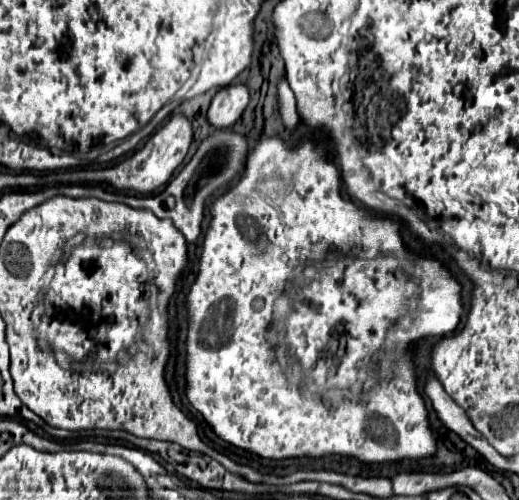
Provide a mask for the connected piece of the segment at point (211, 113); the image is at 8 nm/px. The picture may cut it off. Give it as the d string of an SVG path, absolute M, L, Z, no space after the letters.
M229 85L221 89L209 109L207 109L207 121L213 129L227 129L231 127L243 113L243 109L249 103L249 91L245 85Z

